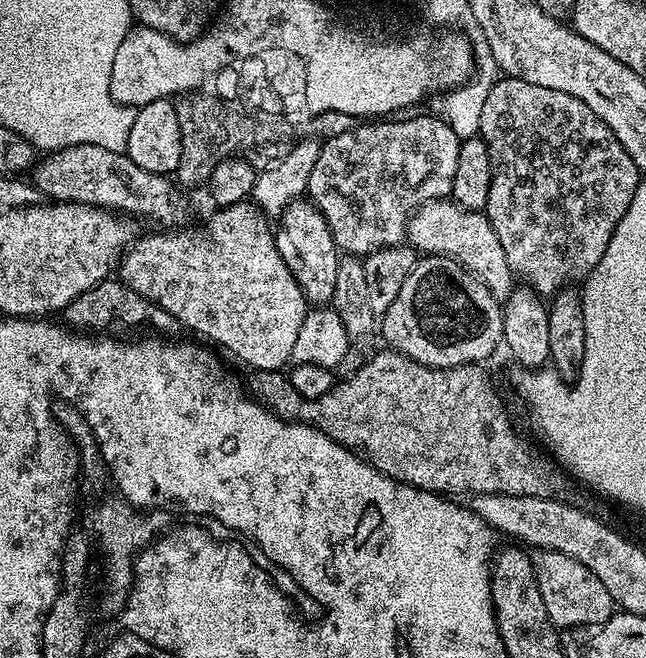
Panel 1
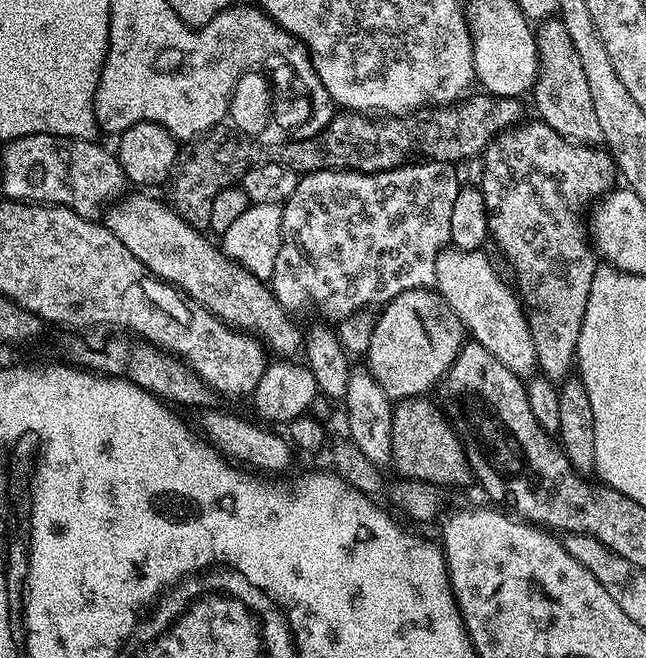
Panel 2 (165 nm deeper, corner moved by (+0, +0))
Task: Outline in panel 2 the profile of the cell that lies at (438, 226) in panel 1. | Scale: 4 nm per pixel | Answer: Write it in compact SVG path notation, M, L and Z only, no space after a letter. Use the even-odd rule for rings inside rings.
M455 246L445 248L436 259L435 291L446 298L475 343L486 346L516 376L529 377L536 368L536 347L528 317L517 293L504 285L503 278L484 254L480 250L464 252Z

